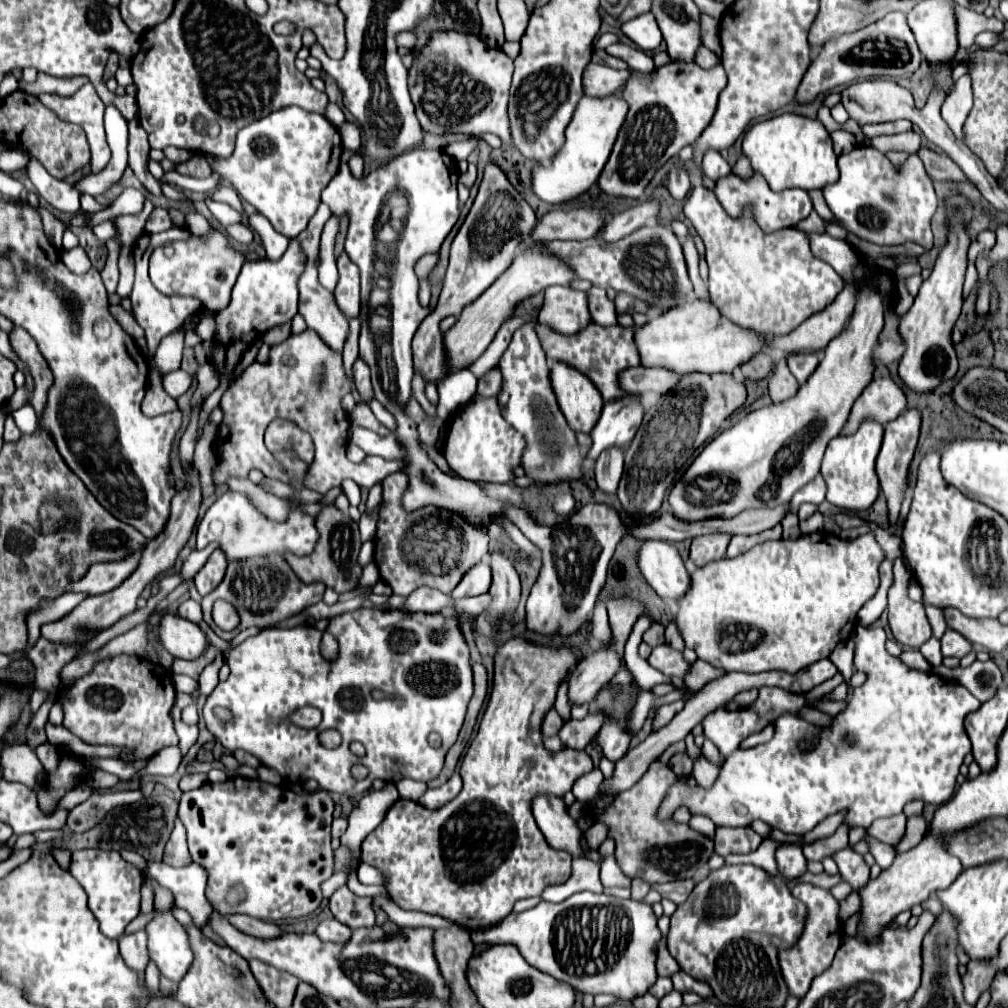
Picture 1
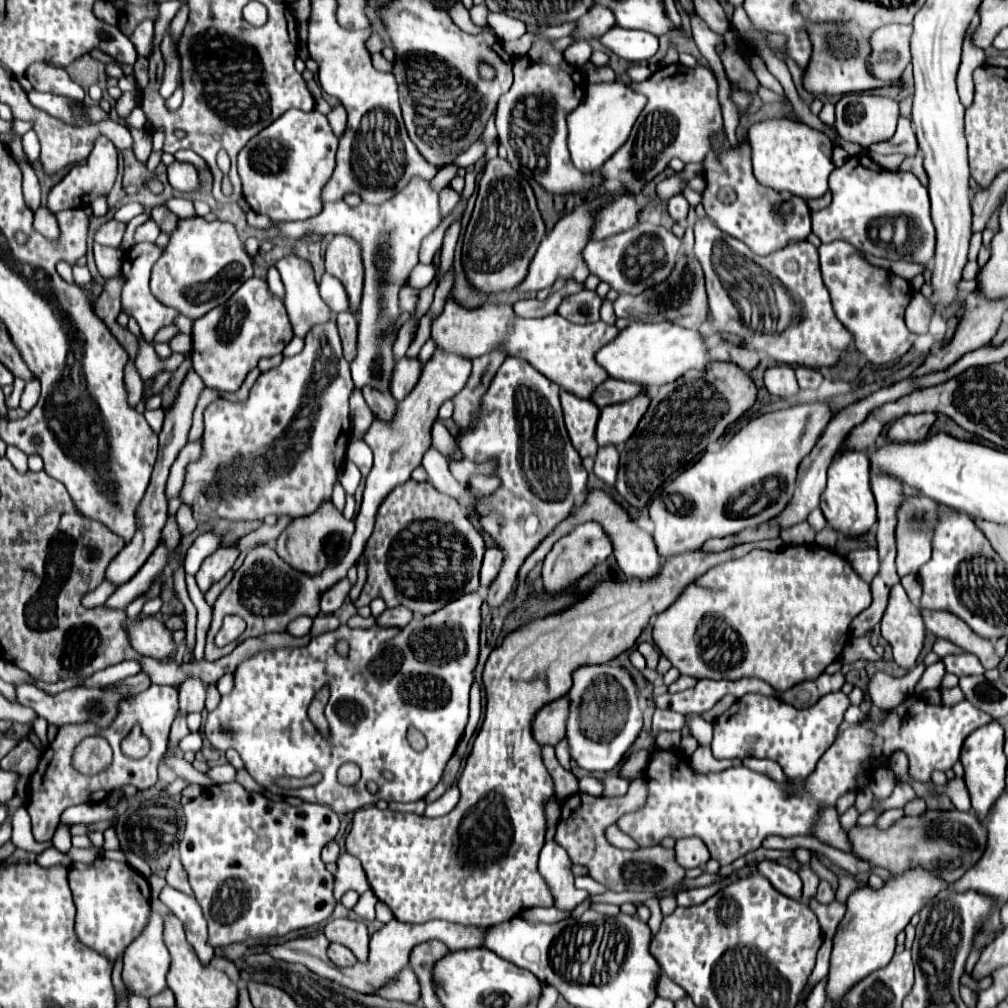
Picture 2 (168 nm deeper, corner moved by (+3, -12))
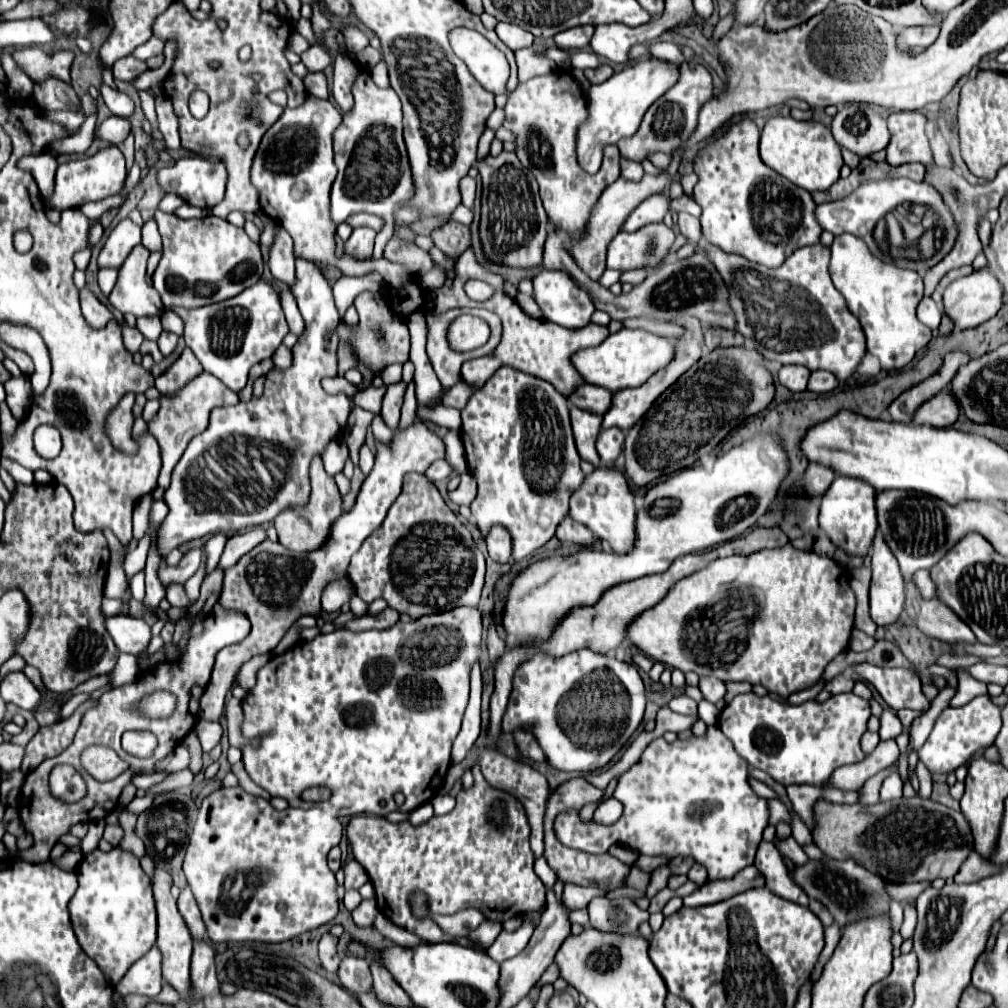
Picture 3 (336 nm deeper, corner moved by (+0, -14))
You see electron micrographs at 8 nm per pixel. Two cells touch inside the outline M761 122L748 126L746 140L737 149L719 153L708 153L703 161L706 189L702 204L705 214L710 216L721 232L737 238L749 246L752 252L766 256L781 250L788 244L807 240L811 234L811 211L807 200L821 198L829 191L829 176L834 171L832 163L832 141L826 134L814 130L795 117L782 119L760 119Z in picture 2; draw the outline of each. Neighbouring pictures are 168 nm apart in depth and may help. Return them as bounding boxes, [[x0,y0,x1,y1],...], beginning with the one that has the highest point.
[[746,117,835,200],[701,141,811,256]]

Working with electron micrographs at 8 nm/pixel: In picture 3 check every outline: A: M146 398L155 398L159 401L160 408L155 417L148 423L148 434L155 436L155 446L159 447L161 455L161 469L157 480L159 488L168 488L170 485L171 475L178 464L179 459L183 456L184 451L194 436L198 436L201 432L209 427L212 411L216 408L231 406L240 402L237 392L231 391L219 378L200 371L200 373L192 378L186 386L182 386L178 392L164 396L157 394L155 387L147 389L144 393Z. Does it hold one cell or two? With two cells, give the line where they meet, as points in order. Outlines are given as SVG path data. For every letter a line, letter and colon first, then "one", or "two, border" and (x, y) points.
A: one

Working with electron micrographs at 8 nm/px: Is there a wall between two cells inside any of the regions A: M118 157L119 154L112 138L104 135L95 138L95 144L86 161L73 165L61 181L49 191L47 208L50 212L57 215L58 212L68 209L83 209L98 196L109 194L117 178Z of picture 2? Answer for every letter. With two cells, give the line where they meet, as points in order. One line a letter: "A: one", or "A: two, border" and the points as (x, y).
A: one

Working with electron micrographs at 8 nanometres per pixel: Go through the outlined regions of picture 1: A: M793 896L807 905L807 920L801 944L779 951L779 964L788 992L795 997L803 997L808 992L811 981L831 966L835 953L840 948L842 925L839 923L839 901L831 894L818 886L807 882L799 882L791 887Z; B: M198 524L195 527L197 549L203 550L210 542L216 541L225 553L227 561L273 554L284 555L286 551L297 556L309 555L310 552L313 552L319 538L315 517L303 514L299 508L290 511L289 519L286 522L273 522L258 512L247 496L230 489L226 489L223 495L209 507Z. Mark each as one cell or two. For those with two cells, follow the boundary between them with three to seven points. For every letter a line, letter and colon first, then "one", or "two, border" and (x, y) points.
A: one
B: one

